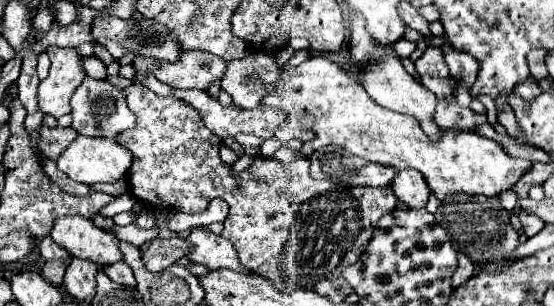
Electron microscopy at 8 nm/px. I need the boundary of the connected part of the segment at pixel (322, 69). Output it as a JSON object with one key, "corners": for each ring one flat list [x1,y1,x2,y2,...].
{"corners":[[310,57,298,67,286,67,276,91,266,95,262,105,284,109,290,117,302,113,310,113,314,117,312,131,316,137,314,141,304,143,304,155,326,145,340,145,354,155,374,163,392,165,398,171,408,167,418,169,440,201,448,193,462,191,468,195,498,195,502,189,514,187,516,181,532,167,532,161,504,153,502,145,480,137,474,131,442,130,438,141,430,139,412,117,390,113,376,105,354,75,326,57]]}

